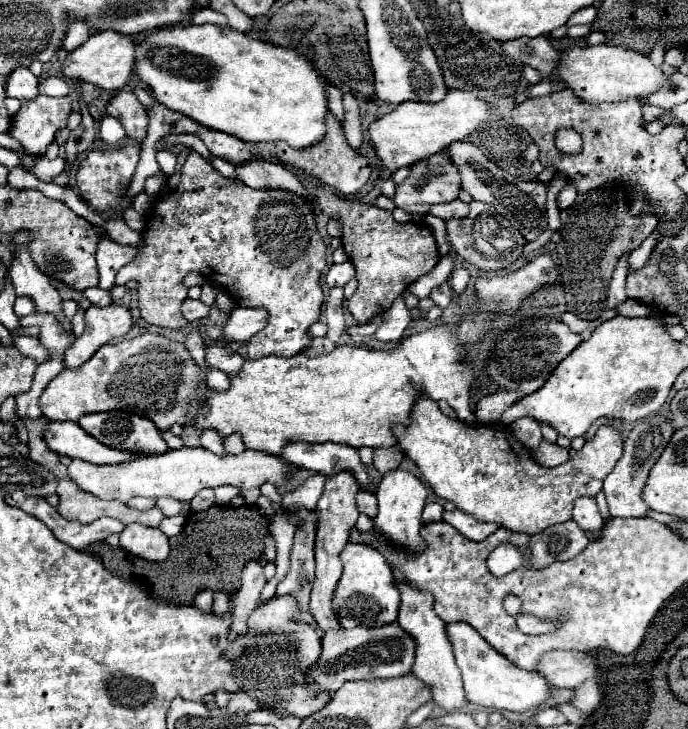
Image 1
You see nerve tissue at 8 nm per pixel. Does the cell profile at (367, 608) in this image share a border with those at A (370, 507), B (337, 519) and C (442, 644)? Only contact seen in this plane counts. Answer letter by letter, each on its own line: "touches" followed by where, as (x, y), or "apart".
A: apart
B: touches (336, 586)
C: touches (400, 599)

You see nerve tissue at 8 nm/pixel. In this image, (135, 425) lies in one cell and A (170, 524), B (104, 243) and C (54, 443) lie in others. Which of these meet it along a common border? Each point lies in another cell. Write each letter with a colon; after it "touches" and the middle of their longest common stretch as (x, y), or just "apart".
A: apart
B: apart
C: touches (106, 444)

